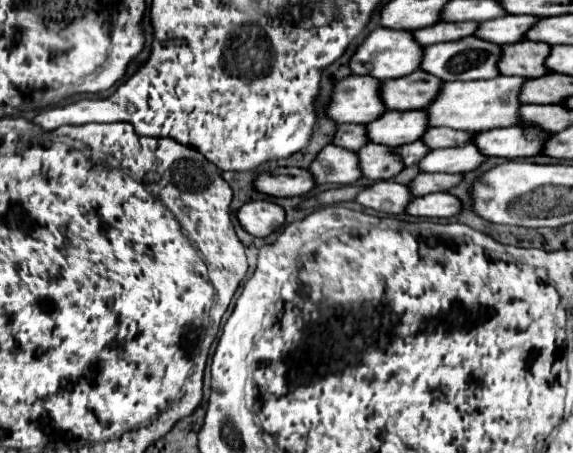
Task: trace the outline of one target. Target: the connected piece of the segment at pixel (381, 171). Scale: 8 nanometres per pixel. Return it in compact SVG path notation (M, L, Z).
M369 144L365 150L357 152L363 176L369 180L391 180L403 170L403 160L395 152L395 148L389 148L385 144Z

